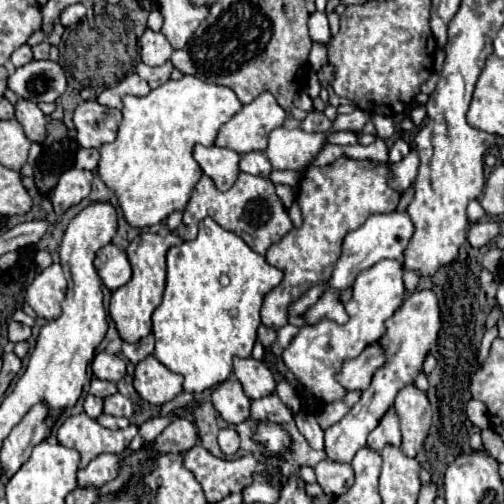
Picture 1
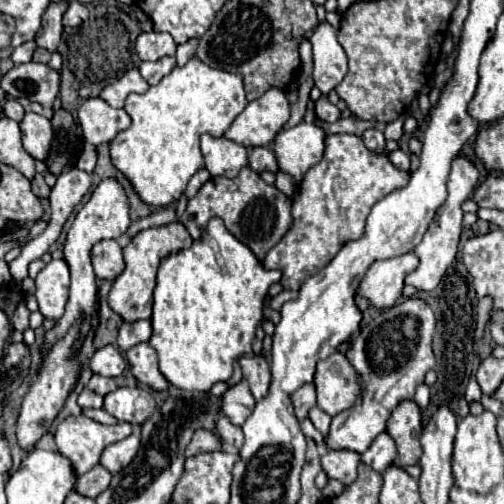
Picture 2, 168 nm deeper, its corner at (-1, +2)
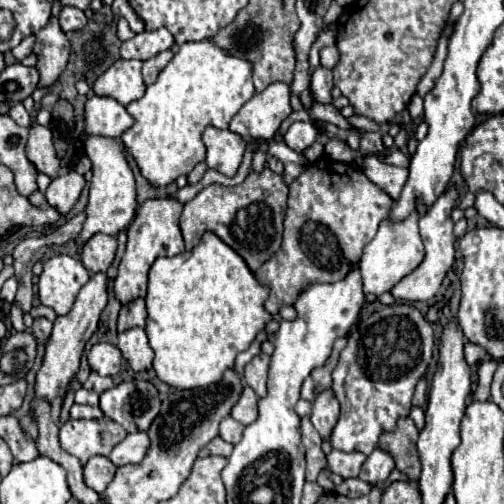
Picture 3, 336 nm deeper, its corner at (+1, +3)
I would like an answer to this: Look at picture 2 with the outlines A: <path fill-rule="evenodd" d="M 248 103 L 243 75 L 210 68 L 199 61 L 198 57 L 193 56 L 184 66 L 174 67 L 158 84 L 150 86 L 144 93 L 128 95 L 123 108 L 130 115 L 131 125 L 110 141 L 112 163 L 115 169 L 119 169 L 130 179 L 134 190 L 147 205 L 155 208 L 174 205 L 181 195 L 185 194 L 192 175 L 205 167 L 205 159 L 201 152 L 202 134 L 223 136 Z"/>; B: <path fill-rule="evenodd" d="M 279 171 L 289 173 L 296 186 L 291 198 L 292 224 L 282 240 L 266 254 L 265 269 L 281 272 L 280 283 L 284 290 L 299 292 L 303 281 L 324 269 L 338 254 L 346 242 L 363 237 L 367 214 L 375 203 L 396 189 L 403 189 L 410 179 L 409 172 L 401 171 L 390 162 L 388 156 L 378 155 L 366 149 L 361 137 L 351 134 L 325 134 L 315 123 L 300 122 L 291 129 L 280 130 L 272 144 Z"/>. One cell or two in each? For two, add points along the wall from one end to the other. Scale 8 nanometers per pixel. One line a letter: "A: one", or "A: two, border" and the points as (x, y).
A: one
B: two, border (327, 134), (324, 137), (324, 148), (321, 158), (302, 176), (296, 187)

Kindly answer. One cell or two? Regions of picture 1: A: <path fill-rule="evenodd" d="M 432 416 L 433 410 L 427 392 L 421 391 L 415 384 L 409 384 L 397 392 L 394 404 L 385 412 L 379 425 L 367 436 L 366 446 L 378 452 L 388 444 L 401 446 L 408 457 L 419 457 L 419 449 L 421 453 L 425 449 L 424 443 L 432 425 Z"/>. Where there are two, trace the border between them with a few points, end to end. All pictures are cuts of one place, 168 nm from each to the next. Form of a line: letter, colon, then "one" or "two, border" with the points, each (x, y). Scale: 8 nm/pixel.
A: two, border (393, 405), (399, 421), (401, 445)

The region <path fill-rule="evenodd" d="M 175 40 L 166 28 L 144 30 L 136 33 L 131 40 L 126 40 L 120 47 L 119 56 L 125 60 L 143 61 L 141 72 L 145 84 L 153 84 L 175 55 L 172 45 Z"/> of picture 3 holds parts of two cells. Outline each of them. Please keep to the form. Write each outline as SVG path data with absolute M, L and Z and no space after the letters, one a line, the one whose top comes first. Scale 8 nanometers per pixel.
M166 28L158 30L144 30L136 33L131 40L126 40L120 47L119 56L125 60L149 60L159 52L171 49L175 40Z
M168 49L165 52L159 52L159 54L149 58L149 60L143 61L143 68L141 68L143 82L147 85L153 84L160 72L162 72L162 69L169 64L174 56L172 49Z

